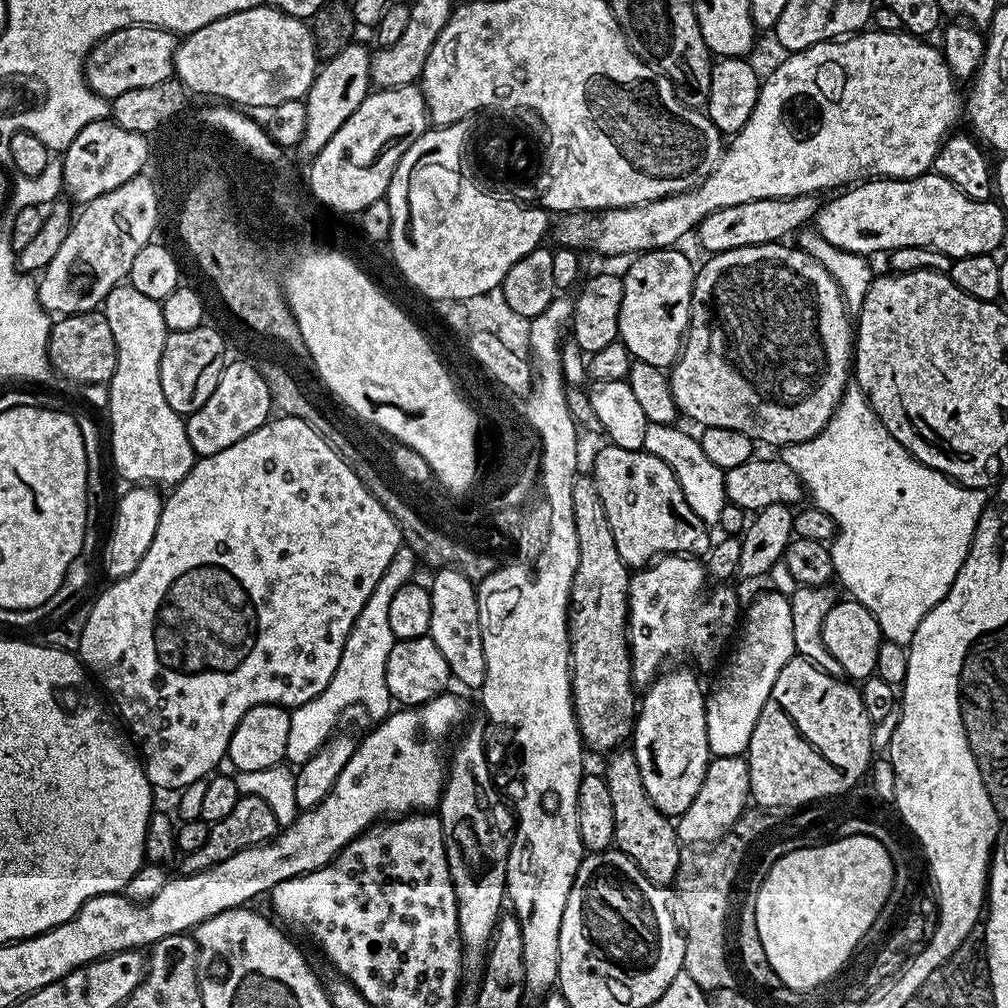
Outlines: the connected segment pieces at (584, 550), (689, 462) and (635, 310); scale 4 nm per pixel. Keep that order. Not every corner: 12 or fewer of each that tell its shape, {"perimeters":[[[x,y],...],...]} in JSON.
{"perimeters":[[[591,475],[574,482],[568,605],[581,741],[611,753],[638,715],[628,582]],[[649,424],[643,449],[674,470],[706,524],[727,504],[725,469],[695,435]],[[679,247],[622,272],[619,343],[671,369],[697,269]]]}

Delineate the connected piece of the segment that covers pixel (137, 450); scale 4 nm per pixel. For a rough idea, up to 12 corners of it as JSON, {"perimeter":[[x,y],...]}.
{"perimeter":[[104,299],[116,347],[110,460],[175,486],[198,457],[162,394],[161,301]]}

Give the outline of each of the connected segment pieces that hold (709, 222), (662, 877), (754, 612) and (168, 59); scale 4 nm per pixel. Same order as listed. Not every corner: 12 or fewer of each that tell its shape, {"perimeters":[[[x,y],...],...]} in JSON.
{"perimeters":[[[815,195],[714,210],[698,229],[705,253],[787,241],[811,225]],[[616,750],[602,769],[615,847],[650,882],[671,885],[682,851],[638,770]],[[790,599],[743,609],[706,696],[713,757],[744,756],[795,655]],[[131,24],[103,36],[84,79],[111,98],[173,77],[178,38]]]}

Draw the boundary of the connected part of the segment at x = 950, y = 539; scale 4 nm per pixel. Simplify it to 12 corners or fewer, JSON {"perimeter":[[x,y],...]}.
{"perimeter":[[858,386],[779,459],[836,523],[832,571],[906,646],[985,489],[911,456]]}

